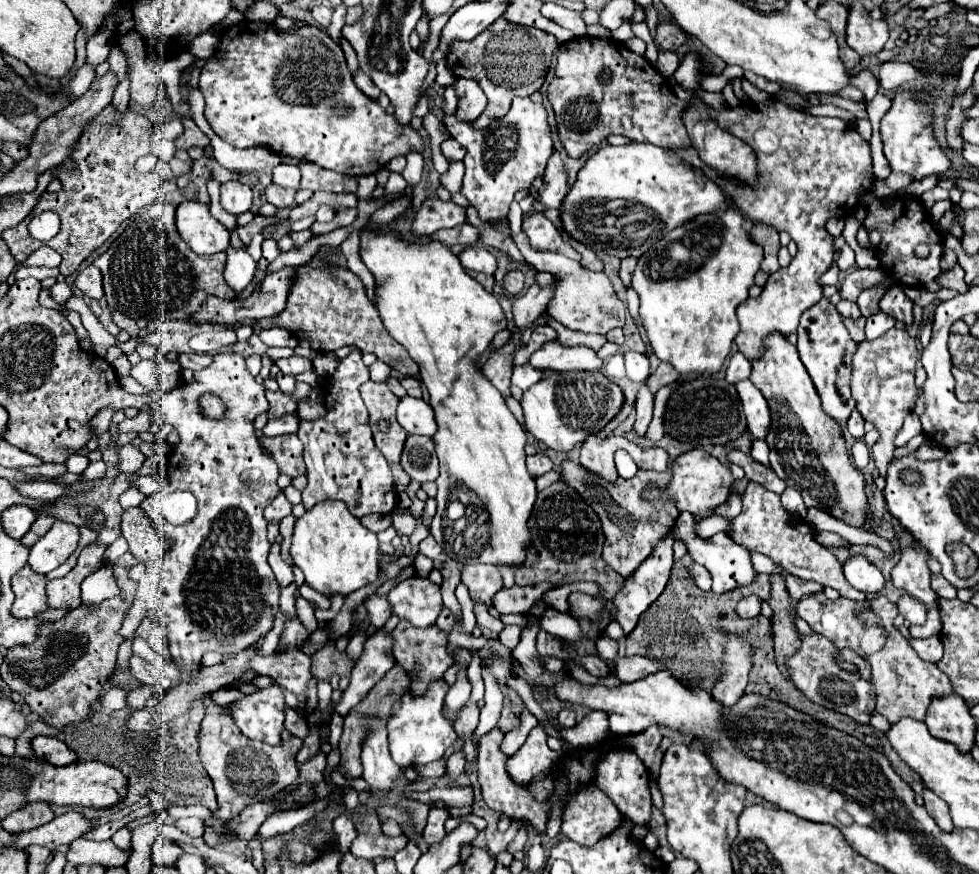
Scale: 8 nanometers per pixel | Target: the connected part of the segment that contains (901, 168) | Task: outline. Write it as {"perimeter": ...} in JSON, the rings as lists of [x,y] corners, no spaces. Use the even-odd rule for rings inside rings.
{"perimeter":[[[898,93],[892,99],[892,107],[882,119],[880,133],[884,143],[884,155],[894,173],[904,173],[910,175],[914,181],[922,181],[924,177],[944,173],[950,167],[948,157],[942,153],[940,145],[932,139],[930,123],[932,109],[928,107],[926,99],[914,99],[908,93]]]}

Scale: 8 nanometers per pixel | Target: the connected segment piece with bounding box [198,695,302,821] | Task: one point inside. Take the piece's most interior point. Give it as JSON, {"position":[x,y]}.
{"position":[244,772]}

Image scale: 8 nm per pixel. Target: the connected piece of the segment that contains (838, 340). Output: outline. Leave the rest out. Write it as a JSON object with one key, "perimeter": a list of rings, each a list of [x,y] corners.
{"perimeter":[[[822,297],[814,307],[802,313],[800,325],[798,325],[798,345],[796,347],[822,399],[822,407],[826,407],[828,415],[834,415],[834,419],[838,419],[838,425],[844,431],[846,419],[850,417],[850,411],[856,407],[852,391],[850,391],[850,381],[852,381],[852,357],[858,345],[850,339],[848,329],[842,323],[840,311],[836,309],[834,303],[830,303],[828,297]]]}

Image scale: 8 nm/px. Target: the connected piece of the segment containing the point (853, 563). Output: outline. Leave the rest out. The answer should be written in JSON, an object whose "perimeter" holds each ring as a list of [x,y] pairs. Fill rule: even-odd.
{"perimeter":[[[862,553],[852,555],[844,565],[842,565],[846,581],[856,587],[858,591],[864,593],[878,593],[884,587],[884,577],[880,569]]]}

